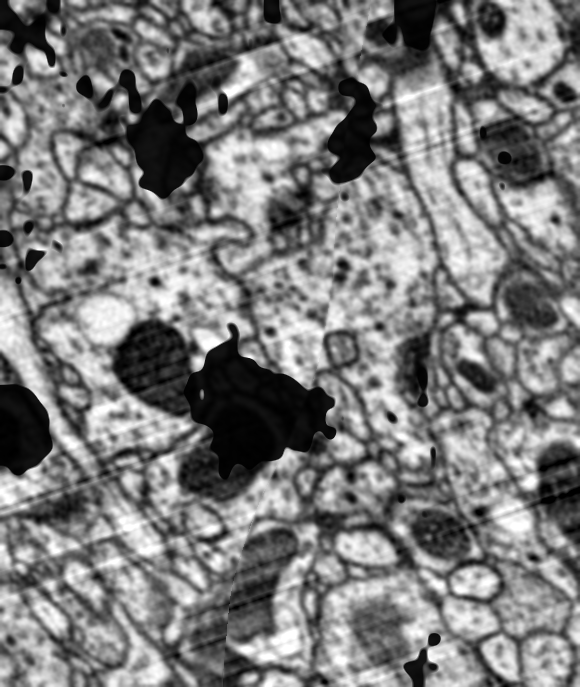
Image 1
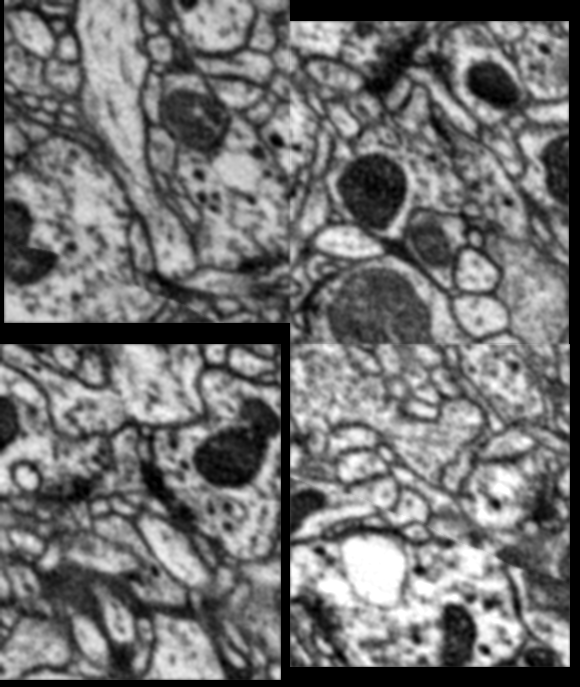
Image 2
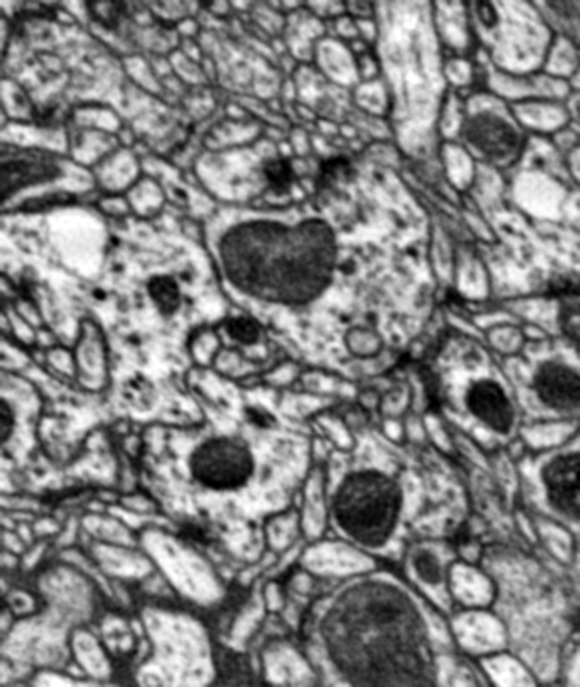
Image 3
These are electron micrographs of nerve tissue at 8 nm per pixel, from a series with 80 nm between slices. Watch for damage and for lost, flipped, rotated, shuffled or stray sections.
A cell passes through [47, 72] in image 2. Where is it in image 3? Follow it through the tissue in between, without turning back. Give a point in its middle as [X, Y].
[373, 97]

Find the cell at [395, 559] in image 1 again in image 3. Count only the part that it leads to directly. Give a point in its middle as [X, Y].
[332, 560]

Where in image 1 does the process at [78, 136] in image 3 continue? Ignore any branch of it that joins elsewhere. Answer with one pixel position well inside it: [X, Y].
[97, 167]

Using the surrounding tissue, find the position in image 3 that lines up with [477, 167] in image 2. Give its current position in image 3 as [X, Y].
[473, 485]

